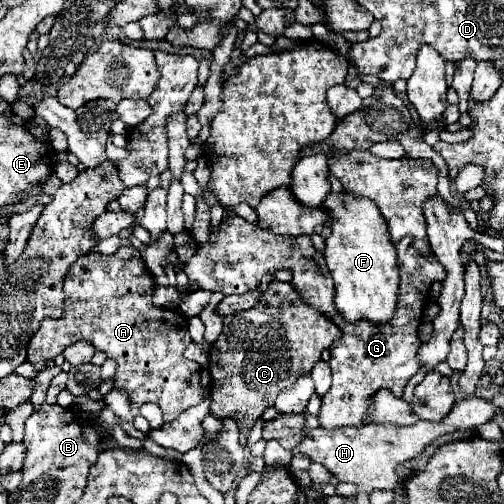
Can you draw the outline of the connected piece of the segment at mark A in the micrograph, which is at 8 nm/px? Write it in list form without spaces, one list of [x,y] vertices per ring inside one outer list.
[[[121,246],[117,254],[103,256],[89,252],[77,260],[65,278],[63,292],[69,298],[65,316],[59,320],[43,320],[39,332],[31,338],[27,360],[43,370],[47,360],[59,356],[77,340],[87,340],[95,350],[103,350],[117,362],[115,388],[123,388],[131,402],[159,404],[165,422],[175,420],[183,410],[199,404],[201,366],[183,356],[191,344],[187,318],[171,308],[151,306],[155,280],[149,274],[135,246]]]

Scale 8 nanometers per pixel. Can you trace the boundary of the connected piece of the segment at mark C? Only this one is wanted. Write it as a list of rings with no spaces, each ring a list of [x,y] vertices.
[[[273,280],[253,308],[223,318],[223,332],[209,348],[213,414],[233,418],[245,446],[263,410],[273,406],[281,390],[293,386],[299,376],[309,374],[313,364],[321,360],[321,352],[339,338],[339,328],[313,306],[305,304],[289,282]]]

